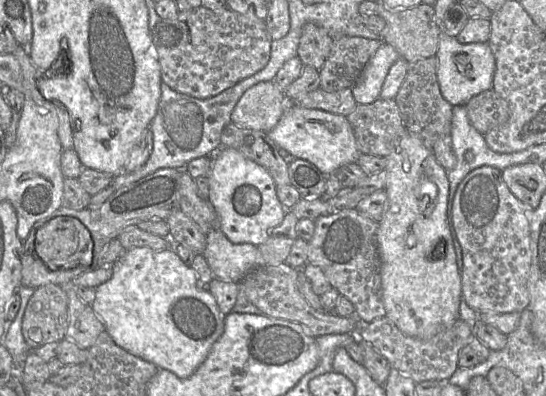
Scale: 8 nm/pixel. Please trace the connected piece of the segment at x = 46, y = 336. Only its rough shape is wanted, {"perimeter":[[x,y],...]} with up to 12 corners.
{"perimeter":[[60,285],[34,289],[22,320],[36,349],[60,342],[68,297]]}

